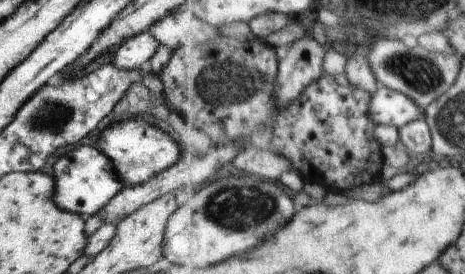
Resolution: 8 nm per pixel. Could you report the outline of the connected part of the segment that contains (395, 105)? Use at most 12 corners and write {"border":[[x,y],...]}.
{"border":[[382,85],[369,115],[401,129],[424,116],[407,94]]}

